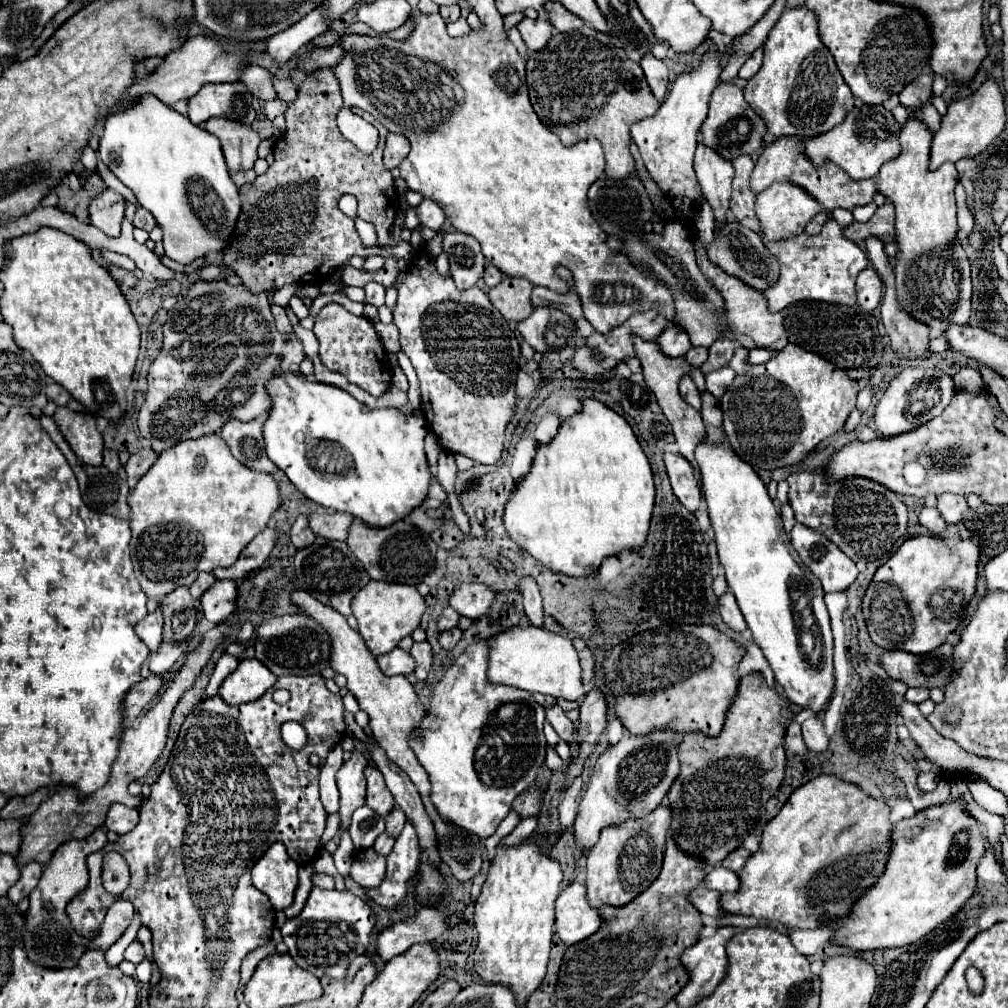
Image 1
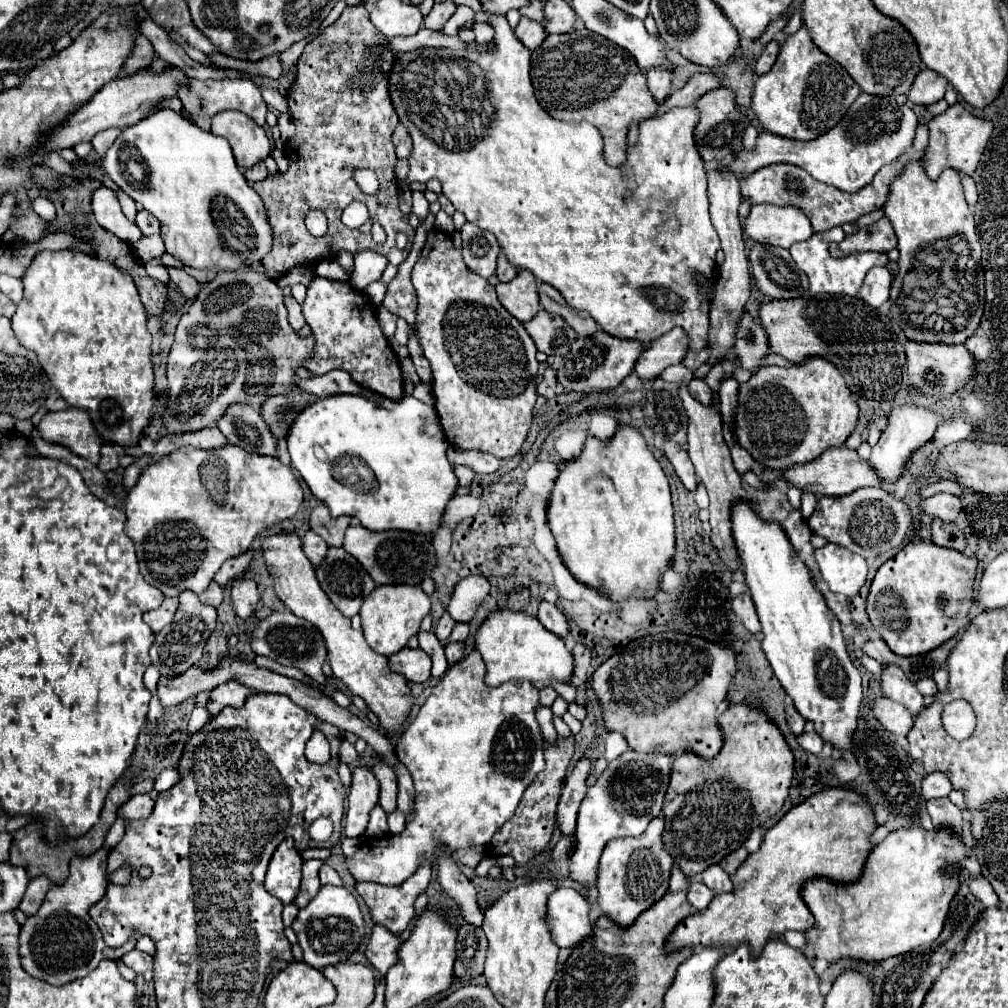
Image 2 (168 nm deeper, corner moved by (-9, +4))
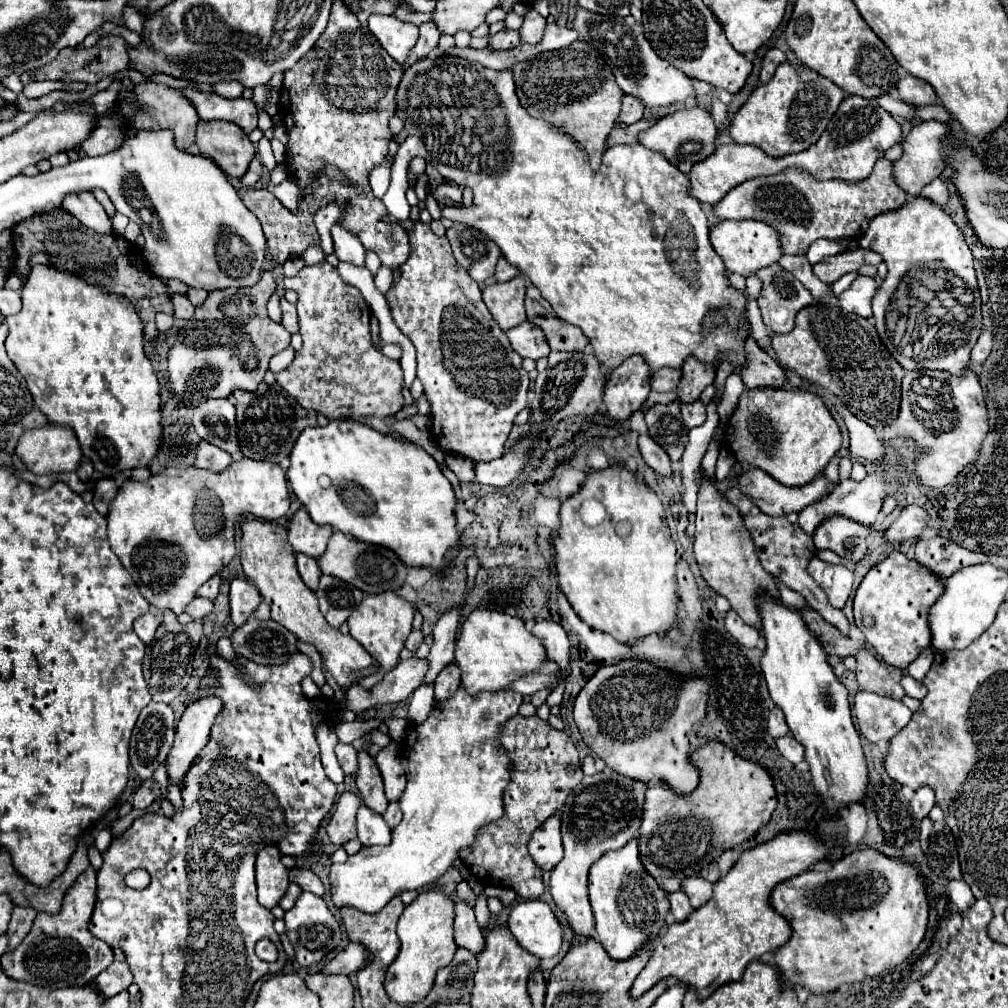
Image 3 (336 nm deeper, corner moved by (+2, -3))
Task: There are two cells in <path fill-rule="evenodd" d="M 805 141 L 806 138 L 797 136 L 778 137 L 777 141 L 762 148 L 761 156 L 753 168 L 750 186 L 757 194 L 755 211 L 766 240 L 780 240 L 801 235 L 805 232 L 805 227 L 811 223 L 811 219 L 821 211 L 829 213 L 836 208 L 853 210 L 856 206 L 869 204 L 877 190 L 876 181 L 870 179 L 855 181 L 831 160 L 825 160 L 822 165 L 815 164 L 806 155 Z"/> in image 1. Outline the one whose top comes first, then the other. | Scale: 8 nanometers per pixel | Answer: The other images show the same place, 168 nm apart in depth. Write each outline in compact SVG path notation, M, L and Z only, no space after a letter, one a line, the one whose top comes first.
M797 136L778 137L777 141L762 148L761 156L753 168L750 178L751 190L756 194L767 189L772 183L780 180L790 180L793 183L804 187L807 193L818 199L819 203L830 212L836 208L853 210L856 206L869 204L873 194L877 190L877 183L874 180L855 181L850 175L843 171L831 160L825 160L822 165L817 165L807 157L805 148L806 138Z
M780 180L757 194L755 211L761 223L764 238L780 240L801 235L805 232L805 227L811 223L811 219L821 211L825 212L825 209L818 199L805 191L804 187L790 180Z

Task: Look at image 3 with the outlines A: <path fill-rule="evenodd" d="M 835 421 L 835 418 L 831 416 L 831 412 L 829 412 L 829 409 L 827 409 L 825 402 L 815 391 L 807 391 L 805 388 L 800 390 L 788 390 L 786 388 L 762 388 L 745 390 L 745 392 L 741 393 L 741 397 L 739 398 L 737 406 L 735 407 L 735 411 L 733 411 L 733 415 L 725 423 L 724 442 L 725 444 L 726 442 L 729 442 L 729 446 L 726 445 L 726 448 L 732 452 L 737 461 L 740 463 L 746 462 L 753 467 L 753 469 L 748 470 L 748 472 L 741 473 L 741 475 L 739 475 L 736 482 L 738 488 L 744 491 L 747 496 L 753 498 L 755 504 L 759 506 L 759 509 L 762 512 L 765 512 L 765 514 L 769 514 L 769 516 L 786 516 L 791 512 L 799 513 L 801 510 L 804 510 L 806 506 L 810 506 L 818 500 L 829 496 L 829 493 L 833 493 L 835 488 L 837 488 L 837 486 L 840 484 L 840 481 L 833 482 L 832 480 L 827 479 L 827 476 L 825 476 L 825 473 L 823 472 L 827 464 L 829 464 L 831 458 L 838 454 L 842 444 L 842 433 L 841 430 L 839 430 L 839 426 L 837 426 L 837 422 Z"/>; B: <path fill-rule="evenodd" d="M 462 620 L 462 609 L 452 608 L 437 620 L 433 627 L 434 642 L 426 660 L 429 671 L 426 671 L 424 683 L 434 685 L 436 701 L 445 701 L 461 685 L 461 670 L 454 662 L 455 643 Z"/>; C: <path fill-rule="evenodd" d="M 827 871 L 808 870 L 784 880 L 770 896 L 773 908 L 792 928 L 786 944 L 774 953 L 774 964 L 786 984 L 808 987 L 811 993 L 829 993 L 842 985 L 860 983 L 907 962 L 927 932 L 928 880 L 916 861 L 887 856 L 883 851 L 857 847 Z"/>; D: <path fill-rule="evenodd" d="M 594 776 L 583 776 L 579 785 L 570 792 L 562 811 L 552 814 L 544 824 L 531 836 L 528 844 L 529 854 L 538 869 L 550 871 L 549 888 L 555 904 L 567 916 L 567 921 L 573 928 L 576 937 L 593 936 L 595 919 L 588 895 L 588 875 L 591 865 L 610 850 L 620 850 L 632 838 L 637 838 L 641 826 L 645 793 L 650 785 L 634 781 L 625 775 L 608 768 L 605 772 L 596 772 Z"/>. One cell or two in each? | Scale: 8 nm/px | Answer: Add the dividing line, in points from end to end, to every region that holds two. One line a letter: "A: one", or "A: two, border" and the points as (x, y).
A: two, border (753, 467), (759, 467), (786, 485), (802, 485), (819, 472), (822, 472)
B: two, border (453, 662), (450, 661), (436, 675), (433, 683)
C: one
D: two, border (561, 811), (559, 818), (563, 855), (550, 871)

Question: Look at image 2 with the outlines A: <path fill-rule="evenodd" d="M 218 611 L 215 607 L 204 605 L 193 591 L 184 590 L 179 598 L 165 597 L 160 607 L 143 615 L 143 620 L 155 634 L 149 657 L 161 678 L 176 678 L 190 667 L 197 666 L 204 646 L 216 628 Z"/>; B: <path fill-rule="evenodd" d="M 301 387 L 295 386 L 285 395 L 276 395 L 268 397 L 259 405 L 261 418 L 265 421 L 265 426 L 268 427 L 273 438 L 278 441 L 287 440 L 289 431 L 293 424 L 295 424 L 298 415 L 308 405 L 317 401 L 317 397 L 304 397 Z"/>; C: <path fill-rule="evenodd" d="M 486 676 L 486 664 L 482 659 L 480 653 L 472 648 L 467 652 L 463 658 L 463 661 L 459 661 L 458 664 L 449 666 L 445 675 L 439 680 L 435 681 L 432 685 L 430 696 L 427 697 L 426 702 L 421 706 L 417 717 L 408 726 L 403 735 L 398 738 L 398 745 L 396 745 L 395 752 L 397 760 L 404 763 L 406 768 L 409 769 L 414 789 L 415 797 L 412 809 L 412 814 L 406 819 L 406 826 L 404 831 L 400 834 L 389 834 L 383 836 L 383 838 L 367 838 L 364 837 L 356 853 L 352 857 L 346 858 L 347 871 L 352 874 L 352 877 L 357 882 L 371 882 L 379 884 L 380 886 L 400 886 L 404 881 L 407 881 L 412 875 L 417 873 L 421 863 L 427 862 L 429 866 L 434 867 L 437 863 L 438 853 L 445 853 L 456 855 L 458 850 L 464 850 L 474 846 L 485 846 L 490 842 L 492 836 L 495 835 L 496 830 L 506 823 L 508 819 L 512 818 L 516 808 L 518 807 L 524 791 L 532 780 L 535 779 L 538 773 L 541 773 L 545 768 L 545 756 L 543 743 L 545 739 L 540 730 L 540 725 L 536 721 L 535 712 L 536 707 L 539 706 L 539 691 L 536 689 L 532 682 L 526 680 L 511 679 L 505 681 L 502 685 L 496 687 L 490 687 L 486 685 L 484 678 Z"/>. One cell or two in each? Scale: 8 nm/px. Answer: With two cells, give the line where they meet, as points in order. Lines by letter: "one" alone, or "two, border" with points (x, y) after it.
A: two, border (179, 598), (172, 620), (155, 634)
B: one
C: one

